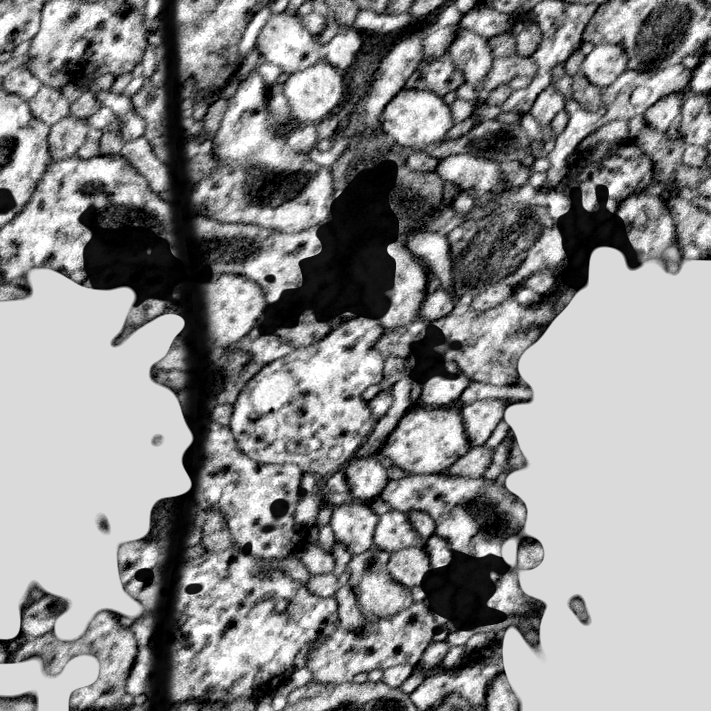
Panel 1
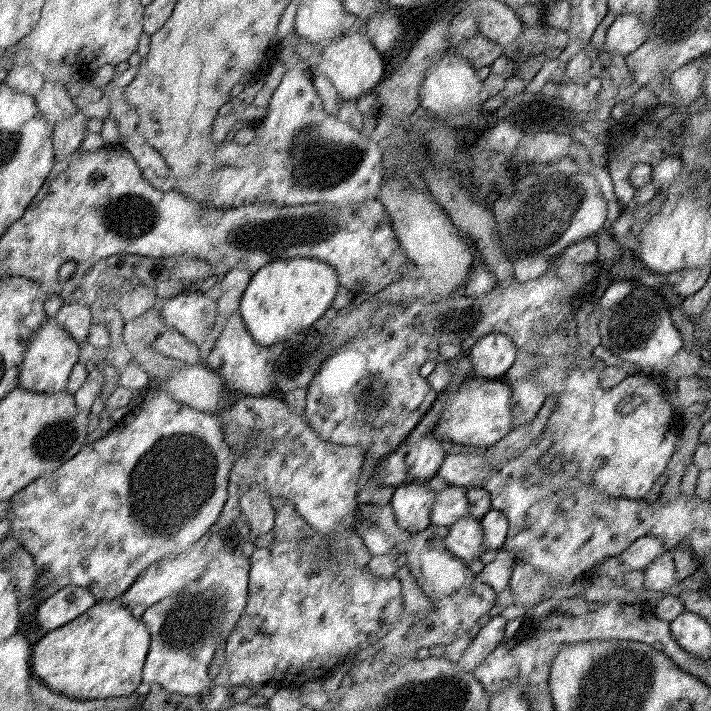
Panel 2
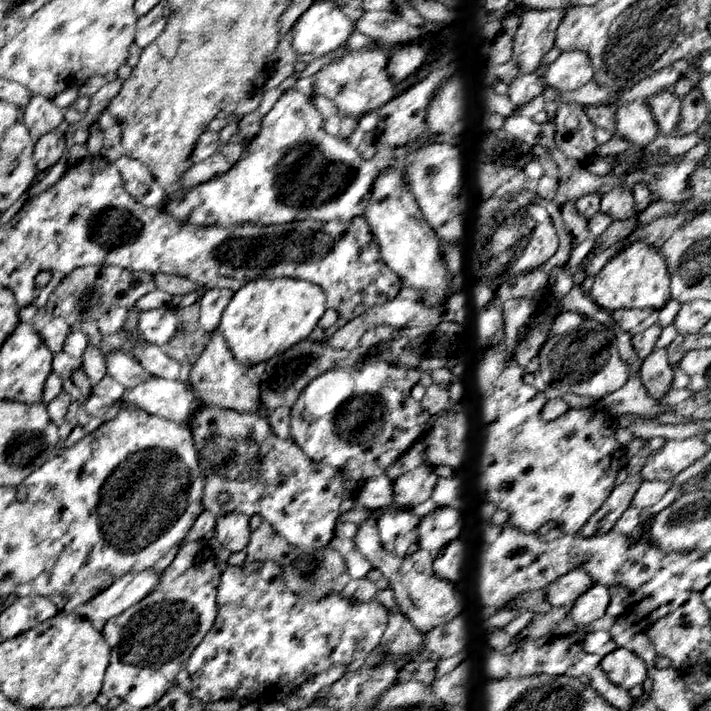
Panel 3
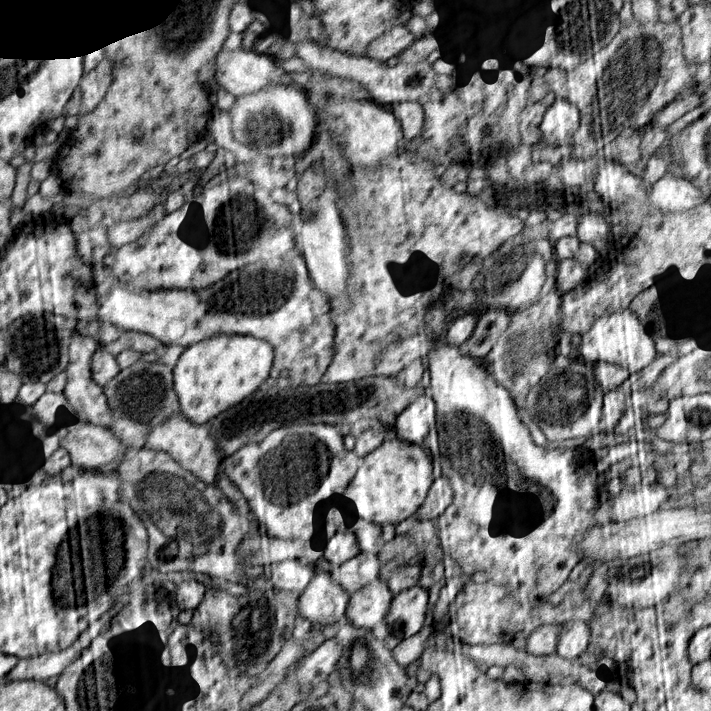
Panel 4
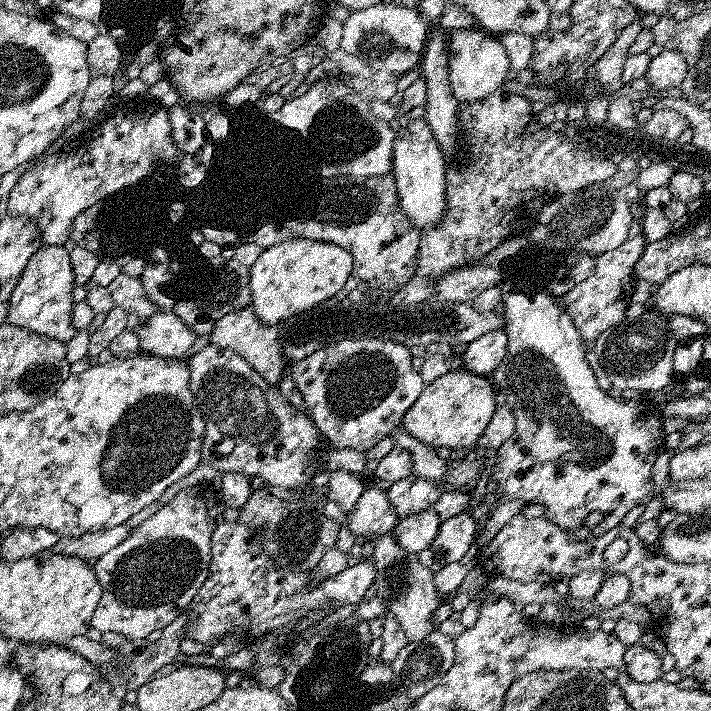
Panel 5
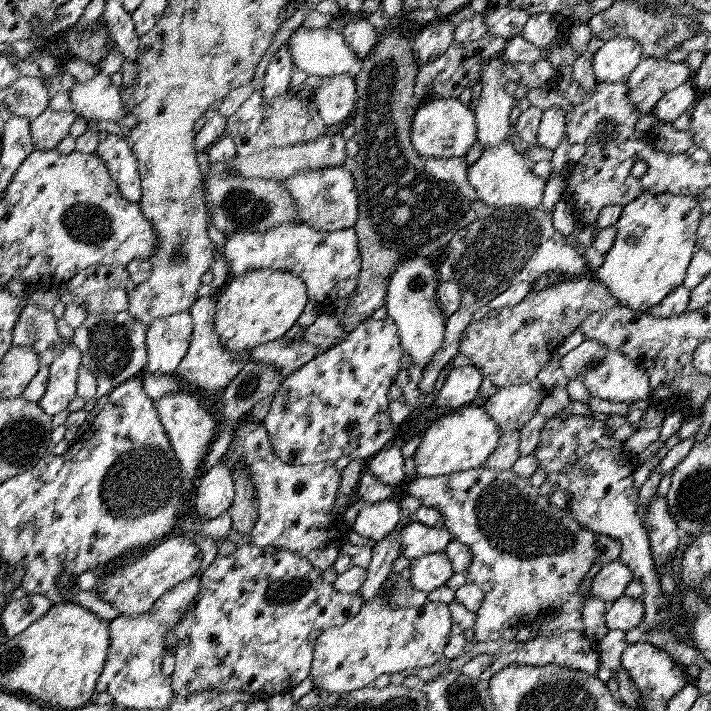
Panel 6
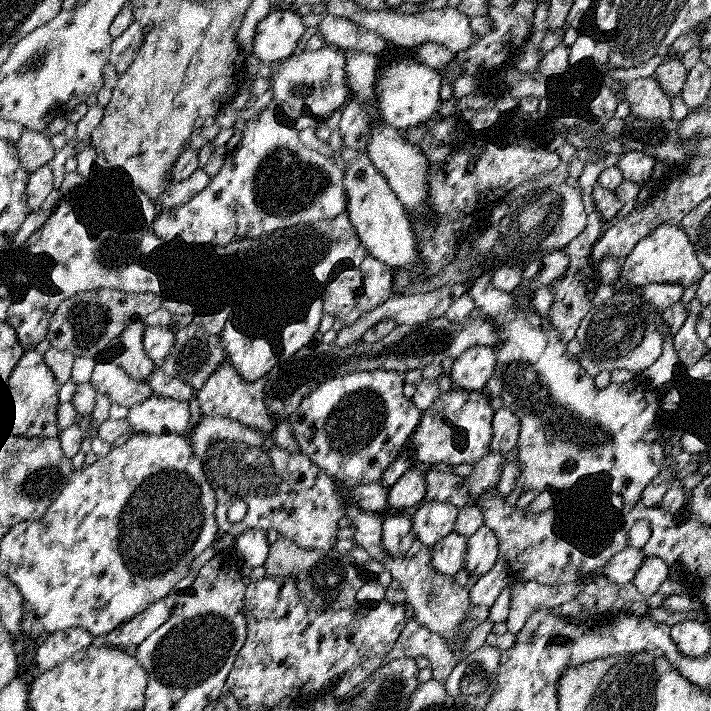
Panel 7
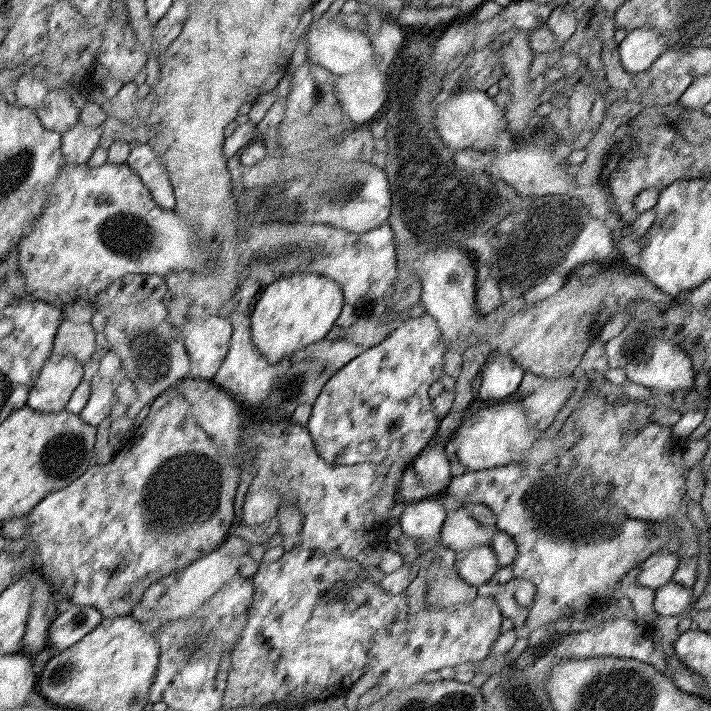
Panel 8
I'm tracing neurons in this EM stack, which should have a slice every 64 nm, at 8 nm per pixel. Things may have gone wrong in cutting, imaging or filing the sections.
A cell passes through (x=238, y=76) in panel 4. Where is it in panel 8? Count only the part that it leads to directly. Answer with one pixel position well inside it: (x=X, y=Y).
(x=340, y=50)

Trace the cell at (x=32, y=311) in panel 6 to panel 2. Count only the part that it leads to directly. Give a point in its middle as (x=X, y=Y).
(x=77, y=319)

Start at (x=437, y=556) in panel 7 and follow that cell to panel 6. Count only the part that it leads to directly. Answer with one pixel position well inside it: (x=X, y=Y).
(x=433, y=571)

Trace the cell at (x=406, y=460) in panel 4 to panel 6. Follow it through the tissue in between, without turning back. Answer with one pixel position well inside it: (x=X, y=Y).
(x=462, y=441)

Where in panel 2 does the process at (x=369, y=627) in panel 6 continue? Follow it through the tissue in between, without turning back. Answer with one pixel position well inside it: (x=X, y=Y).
(x=458, y=616)

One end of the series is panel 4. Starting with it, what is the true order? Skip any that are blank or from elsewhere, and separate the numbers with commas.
4, 5, 7, 3, 2, 1, 8, 6

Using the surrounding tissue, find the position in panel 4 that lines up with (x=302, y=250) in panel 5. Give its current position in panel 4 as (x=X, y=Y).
(x=221, y=344)

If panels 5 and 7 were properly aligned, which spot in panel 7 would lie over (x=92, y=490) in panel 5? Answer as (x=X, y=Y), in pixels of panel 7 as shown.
(x=116, y=582)

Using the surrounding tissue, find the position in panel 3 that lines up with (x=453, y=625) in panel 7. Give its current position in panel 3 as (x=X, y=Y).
(x=444, y=631)

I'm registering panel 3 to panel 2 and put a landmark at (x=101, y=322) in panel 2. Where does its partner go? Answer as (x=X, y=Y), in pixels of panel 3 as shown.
(x=77, y=332)

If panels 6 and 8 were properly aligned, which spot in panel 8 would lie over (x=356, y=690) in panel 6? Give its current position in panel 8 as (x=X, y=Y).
(x=410, y=688)

